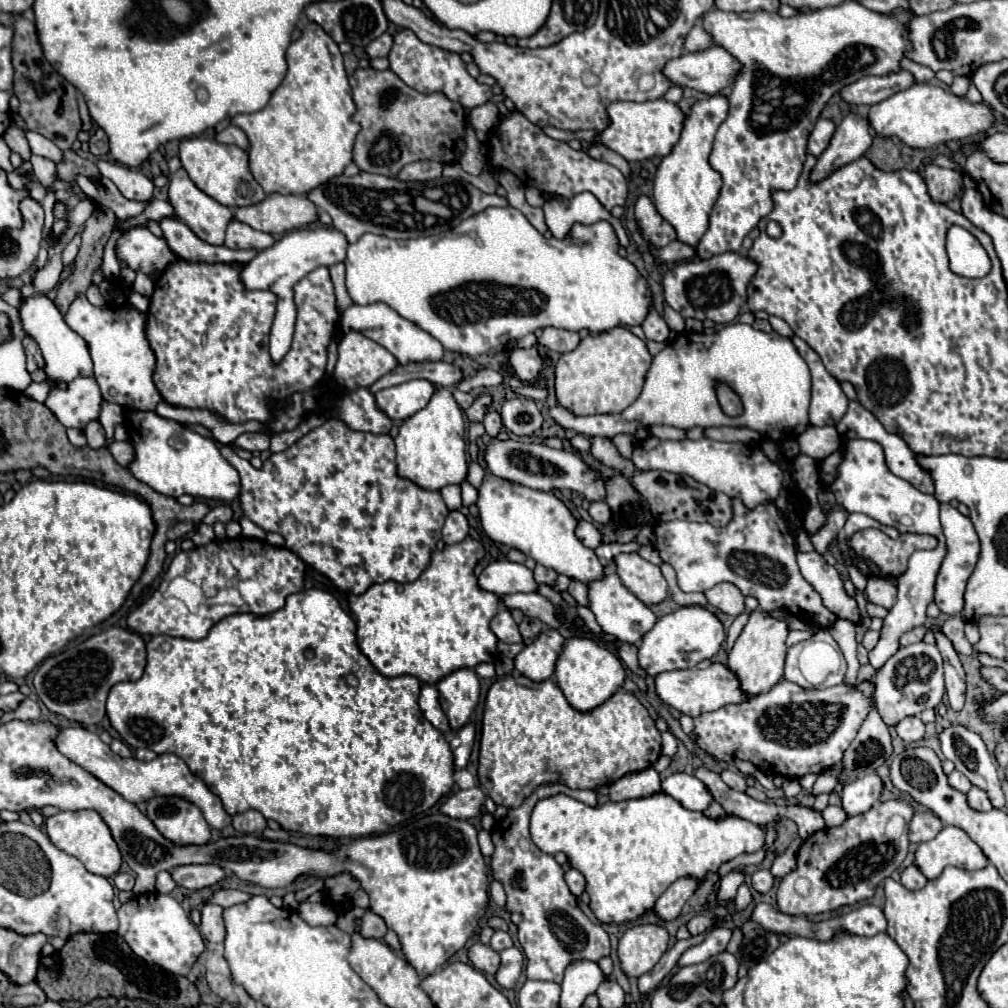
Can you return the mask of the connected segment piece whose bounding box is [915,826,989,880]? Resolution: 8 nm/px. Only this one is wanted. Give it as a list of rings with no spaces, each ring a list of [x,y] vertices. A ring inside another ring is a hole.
[[[943,826],[943,830],[933,840],[921,842],[917,846],[915,864],[929,880],[933,880],[943,872],[945,866],[981,870],[989,864],[989,860],[967,832],[955,826]]]

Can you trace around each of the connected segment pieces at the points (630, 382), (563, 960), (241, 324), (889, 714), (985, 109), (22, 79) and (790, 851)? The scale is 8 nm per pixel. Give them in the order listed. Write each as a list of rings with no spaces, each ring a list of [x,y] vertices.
[[[615,326],[601,334],[589,334],[575,350],[565,352],[555,364],[557,402],[579,416],[623,412],[637,400],[651,360],[653,356],[645,342],[625,326]]]
[[[559,782],[541,784],[525,802],[509,810],[509,814],[499,820],[491,834],[495,844],[495,854],[491,858],[491,872],[497,880],[503,882],[507,892],[507,908],[519,908],[523,920],[519,922],[519,942],[523,954],[527,956],[525,976],[529,980],[539,978],[547,982],[563,982],[565,968],[577,960],[593,960],[599,962],[603,956],[609,956],[609,936],[601,924],[591,922],[581,908],[577,906],[577,898],[565,884],[563,868],[555,862],[553,856],[541,852],[529,836],[529,816],[537,800],[543,796],[551,796],[553,792],[573,792],[573,798],[585,802],[587,806],[597,804],[597,794],[593,790],[571,790]]]
[[[175,260],[171,262],[165,272],[161,274],[161,278],[155,284],[155,292],[151,296],[151,306],[147,310],[147,340],[149,346],[155,352],[157,358],[157,368],[153,374],[155,386],[161,392],[163,400],[173,404],[173,406],[183,406],[183,408],[207,408],[213,410],[217,414],[221,414],[225,420],[229,422],[247,422],[247,420],[257,420],[257,422],[267,422],[267,416],[271,416],[267,412],[267,392],[283,392],[283,384],[287,384],[287,388],[299,388],[299,392],[307,392],[309,388],[313,388],[323,376],[325,376],[325,366],[327,366],[327,346],[333,338],[333,332],[339,328],[339,310],[335,304],[335,292],[333,292],[333,282],[329,278],[329,270],[325,266],[313,270],[311,274],[307,274],[303,280],[299,280],[293,286],[293,300],[297,306],[297,322],[295,322],[295,334],[293,334],[293,344],[289,348],[289,352],[285,354],[285,358],[281,362],[273,362],[271,354],[269,354],[269,332],[271,332],[271,324],[275,318],[275,308],[277,308],[277,296],[269,290],[247,290],[241,282],[241,272],[243,272],[243,264],[223,264],[223,262],[185,262],[185,260]]]
[[[925,642],[899,648],[877,670],[873,684],[875,684],[875,692],[873,692],[875,708],[879,710],[885,724],[895,726],[905,716],[919,716],[925,708],[935,708],[945,694],[943,662],[939,648],[935,644],[925,644]]]
[[[919,82],[871,106],[867,118],[877,134],[897,136],[911,148],[935,148],[949,140],[965,140],[969,136],[985,132],[995,124],[995,114],[985,102],[973,104],[965,96],[957,96],[941,86]]]
[[[27,18],[15,20],[13,36],[13,66],[15,66],[15,96],[19,98],[19,114],[27,128],[47,136],[57,148],[69,150],[81,130],[81,118],[77,110],[77,90],[67,82],[43,56],[37,28]]]
[[[797,838],[781,856],[777,856],[775,860],[773,860],[773,864],[771,864],[771,874],[775,876],[775,878],[783,878],[785,874],[789,874],[793,868],[795,868],[795,856],[797,856],[797,850],[799,850],[799,846],[801,846],[801,838]]]

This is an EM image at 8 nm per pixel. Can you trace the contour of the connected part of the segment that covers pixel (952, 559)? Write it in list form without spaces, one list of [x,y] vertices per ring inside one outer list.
[[[941,504],[941,524],[943,524],[943,532],[947,538],[947,556],[943,558],[943,564],[941,564],[939,574],[937,574],[935,604],[939,606],[939,610],[943,614],[955,616],[963,610],[963,604],[965,604],[963,594],[967,588],[967,580],[969,580],[971,572],[975,570],[977,560],[979,560],[979,536],[975,532],[971,520],[967,516],[963,516],[951,504]]]

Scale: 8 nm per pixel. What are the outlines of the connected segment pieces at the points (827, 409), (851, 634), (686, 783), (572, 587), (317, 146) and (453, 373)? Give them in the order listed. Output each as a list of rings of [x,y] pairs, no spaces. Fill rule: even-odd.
[[[793,338],[793,344],[801,358],[811,368],[812,392],[809,407],[809,422],[813,426],[837,426],[845,416],[849,400],[843,394],[839,382],[829,374],[819,356],[801,340]]]
[[[837,620],[833,626],[833,636],[847,660],[847,674],[845,674],[845,682],[847,684],[857,684],[857,674],[859,674],[859,662],[857,662],[857,642],[855,642],[855,624],[851,620]]]
[[[685,772],[667,776],[661,784],[661,790],[687,810],[705,810],[713,802],[709,788],[699,778]]]
[[[571,580],[571,584],[569,584],[567,590],[569,590],[569,594],[571,594],[579,604],[585,604],[585,606],[587,606],[587,588],[585,588],[583,582]]]
[[[309,22],[303,28],[303,34],[297,42],[287,48],[287,64],[289,70],[281,86],[273,92],[269,104],[253,114],[237,114],[231,124],[241,128],[249,142],[249,168],[255,180],[263,186],[267,194],[307,194],[311,188],[339,176],[347,164],[351,164],[351,150],[357,132],[361,126],[353,120],[355,102],[351,98],[349,78],[343,68],[343,54],[335,40],[315,22]]]
[[[411,362],[405,366],[397,366],[393,372],[377,380],[375,384],[369,386],[369,392],[379,392],[389,386],[397,386],[415,378],[423,378],[433,382],[435,386],[445,386],[445,388],[455,388],[463,380],[463,372],[455,364],[447,362]]]

